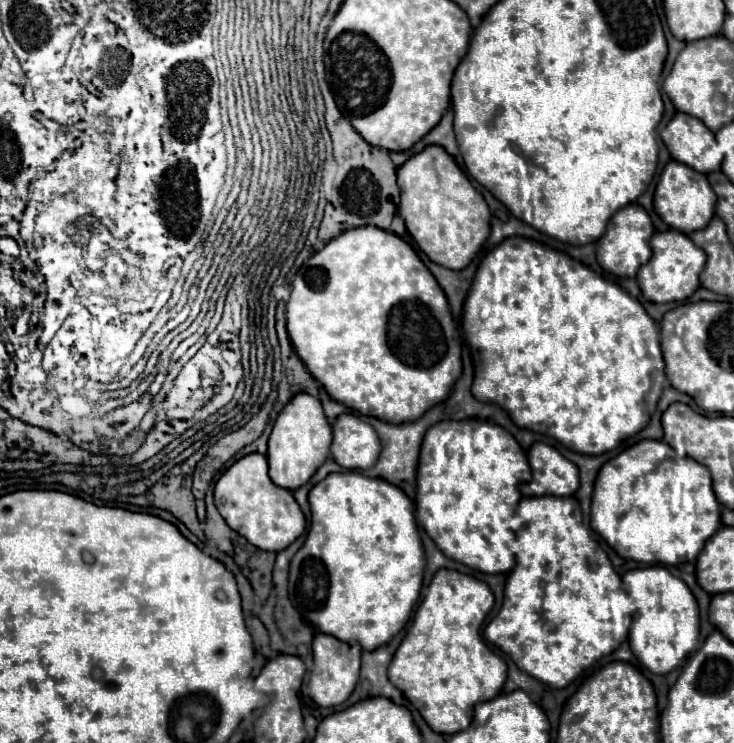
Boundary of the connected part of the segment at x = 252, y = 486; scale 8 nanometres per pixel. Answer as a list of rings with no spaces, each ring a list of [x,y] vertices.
[[[256,452],[236,460],[220,476],[214,488],[214,504],[226,524],[260,550],[280,552],[290,546],[306,528],[304,514],[296,504],[292,492],[276,486],[268,478],[266,456]]]

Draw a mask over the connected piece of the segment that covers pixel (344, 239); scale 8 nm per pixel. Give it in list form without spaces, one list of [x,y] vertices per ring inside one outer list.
[[[362,226],[356,230],[346,230],[344,234],[332,238],[322,250],[318,250],[310,260],[302,264],[298,270],[294,282],[292,282],[292,296],[286,304],[286,328],[288,336],[292,340],[292,346],[300,360],[306,364],[310,374],[326,388],[328,396],[344,406],[354,406],[352,410],[364,414],[364,416],[374,416],[384,422],[392,424],[406,424],[406,422],[416,422],[430,406],[436,406],[448,398],[448,394],[454,388],[454,382],[462,374],[462,360],[460,360],[460,336],[454,326],[448,300],[436,278],[430,274],[430,270],[422,264],[422,260],[416,256],[416,252],[406,244],[400,236],[380,230],[376,226]]]

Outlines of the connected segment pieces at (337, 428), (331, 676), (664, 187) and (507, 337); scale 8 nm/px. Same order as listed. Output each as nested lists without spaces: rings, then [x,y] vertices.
[[[340,414],[334,422],[334,460],[348,470],[366,470],[376,464],[380,440],[376,430],[354,414]]]
[[[316,634],[314,642],[312,642],[312,654],[314,654],[314,668],[310,674],[310,698],[324,708],[330,706],[338,706],[344,700],[348,700],[348,696],[352,694],[356,682],[358,682],[358,674],[360,674],[360,658],[362,658],[362,648],[358,644],[350,646],[346,642],[340,642],[334,636],[328,634]]]
[[[670,160],[666,164],[654,192],[654,208],[670,228],[680,230],[682,234],[690,234],[692,230],[702,230],[712,220],[714,206],[716,206],[716,194],[710,188],[708,178],[704,174],[676,160]]]
[[[522,236],[506,238],[478,266],[478,272],[472,282],[472,294],[468,292],[468,298],[464,302],[462,330],[464,330],[466,342],[472,352],[472,360],[474,360],[472,394],[476,396],[476,400],[498,404],[502,410],[506,410],[510,414],[510,418],[520,428],[528,428],[532,432],[552,436],[560,444],[564,444],[570,450],[580,452],[580,454],[598,456],[598,454],[610,452],[620,442],[624,442],[626,438],[630,438],[630,436],[638,434],[642,428],[646,428],[652,412],[656,410],[662,388],[664,388],[666,376],[664,376],[664,360],[662,360],[662,350],[660,350],[660,334],[656,330],[654,320],[646,314],[642,304],[636,298],[632,298],[626,290],[622,290],[618,284],[598,276],[594,270],[590,270],[582,262],[578,262],[558,250],[540,246],[538,242],[532,242]]]

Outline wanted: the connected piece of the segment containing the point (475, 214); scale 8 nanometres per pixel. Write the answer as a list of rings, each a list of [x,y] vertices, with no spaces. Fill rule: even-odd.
[[[428,146],[420,154],[412,156],[404,166],[398,168],[398,186],[400,186],[400,208],[398,214],[404,218],[406,228],[410,236],[416,240],[418,248],[436,264],[450,268],[450,270],[462,270],[466,268],[480,246],[490,236],[490,210],[482,198],[480,192],[474,190],[466,174],[458,168],[454,158],[440,146]]]

